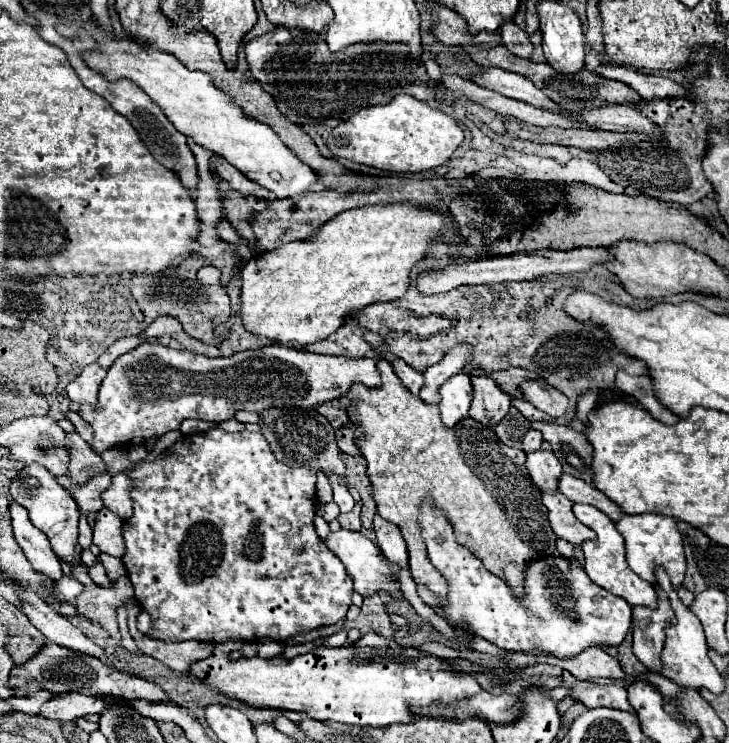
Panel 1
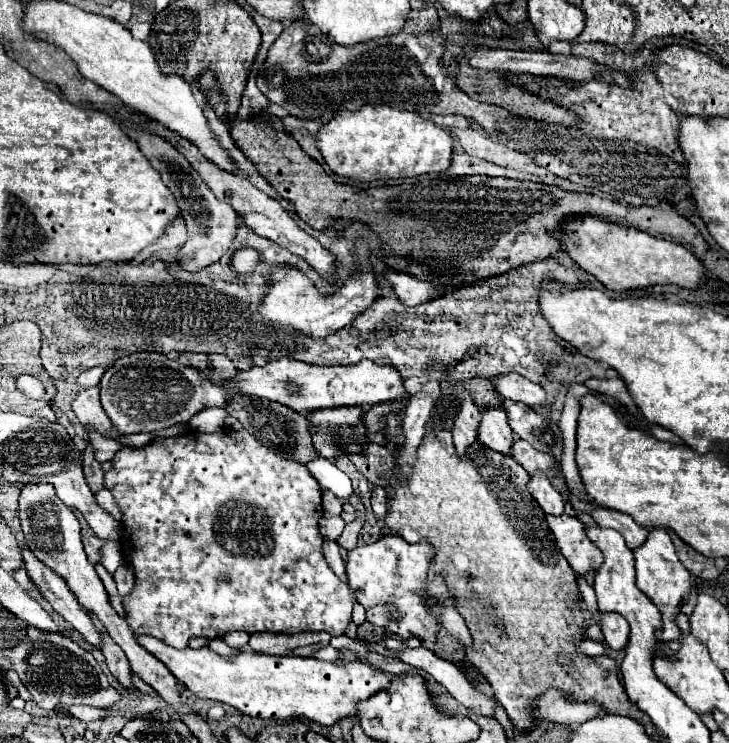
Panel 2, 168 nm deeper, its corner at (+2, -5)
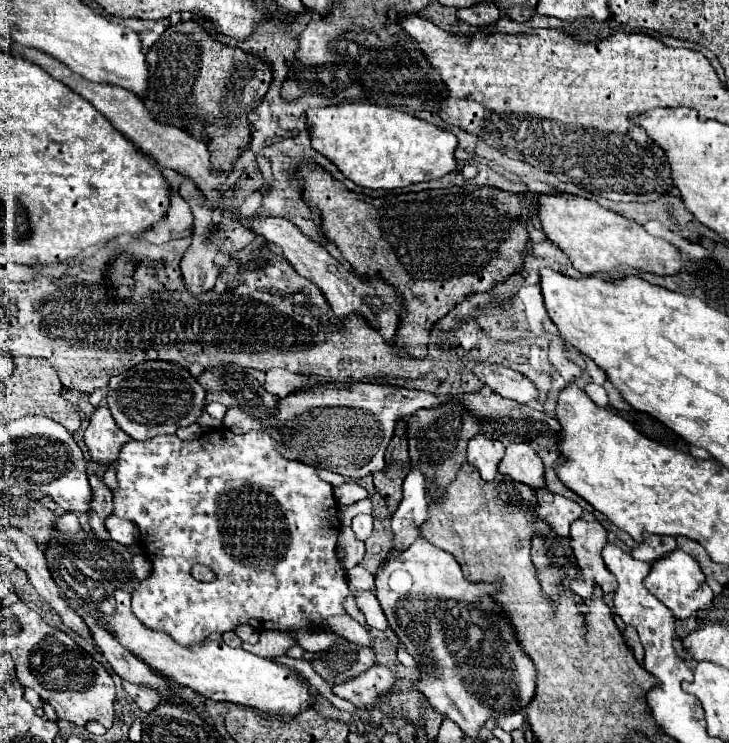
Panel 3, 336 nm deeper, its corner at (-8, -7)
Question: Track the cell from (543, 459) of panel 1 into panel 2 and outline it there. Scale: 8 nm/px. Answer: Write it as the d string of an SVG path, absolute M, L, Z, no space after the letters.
M544 473L532 475L532 479L528 483L528 491L538 501L538 505L542 507L542 511L546 515L562 515L564 513L562 495L552 487L552 483L548 481L548 477Z

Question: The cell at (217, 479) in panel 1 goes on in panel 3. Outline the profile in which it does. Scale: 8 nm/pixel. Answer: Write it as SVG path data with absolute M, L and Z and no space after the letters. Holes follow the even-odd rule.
M212 429L206 431L204 437L194 439L194 441L182 441L176 435L164 435L164 437L154 437L148 441L130 441L122 447L118 455L118 489L114 489L114 515L120 519L128 519L138 525L140 529L140 549L142 555L146 555L152 563L152 573L132 593L132 611L134 615L142 621L144 627L154 629L154 631L164 631L168 633L176 643L182 647L194 645L204 641L210 633L226 633L234 631L238 625L250 625L256 631L300 631L300 629L318 629L318 631L330 631L328 619L336 615L346 615L344 601L350 595L350 587L346 581L346 571L340 565L340 559L336 557L336 539L342 529L338 521L338 503L334 499L332 487L324 483L318 475L316 469L302 463L302 461L292 461L282 457L278 451L278 443L264 431L250 431L244 435L236 435L228 429ZM202 563L208 565L214 573L216 579L210 583L196 581L190 575L192 565Z

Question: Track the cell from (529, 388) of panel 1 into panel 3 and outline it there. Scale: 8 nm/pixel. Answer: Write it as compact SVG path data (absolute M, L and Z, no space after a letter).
M478 365L474 373L488 385L492 387L494 393L514 399L518 403L530 403L538 399L538 387L522 373L498 367L498 365Z

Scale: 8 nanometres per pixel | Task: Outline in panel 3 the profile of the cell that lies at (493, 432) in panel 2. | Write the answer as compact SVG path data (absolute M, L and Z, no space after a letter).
M522 441L510 443L498 465L498 471L510 475L516 481L530 485L532 489L544 487L542 461L538 459L536 451L528 443L522 443Z

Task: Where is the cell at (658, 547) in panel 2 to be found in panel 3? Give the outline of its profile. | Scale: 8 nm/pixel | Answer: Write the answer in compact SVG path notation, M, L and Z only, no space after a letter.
M674 549L670 551L668 555L656 559L652 565L650 565L650 573L648 577L644 579L644 587L648 591L652 591L652 595L662 601L668 609L674 611L676 619L688 619L692 617L696 611L700 609L706 609L712 605L712 591L706 583L706 577L702 573L702 569L698 567L698 563L688 555L684 553L682 549Z

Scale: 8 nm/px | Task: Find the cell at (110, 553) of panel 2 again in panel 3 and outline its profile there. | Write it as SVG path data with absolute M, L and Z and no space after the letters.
M118 589L116 591L116 613L104 615L98 613L104 619L108 629L114 633L114 637L136 657L140 657L148 667L156 669L158 673L174 679L180 685L186 685L194 689L196 693L214 699L214 701L232 701L240 703L252 709L258 709L262 713L274 713L274 715L298 715L306 709L310 709L316 701L316 695L310 691L308 681L292 667L278 663L276 659L264 659L258 655L252 655L244 651L242 647L230 647L224 641L212 641L204 645L190 645L180 647L170 639L170 635L162 631L150 631L148 627L142 627L138 617L130 609L130 593Z

